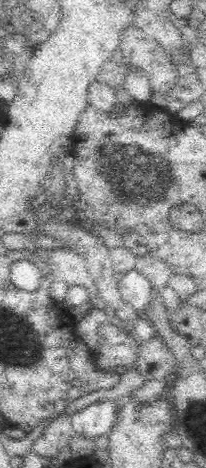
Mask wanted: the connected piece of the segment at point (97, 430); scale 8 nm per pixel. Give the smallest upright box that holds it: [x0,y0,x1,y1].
[71,400,120,438]

